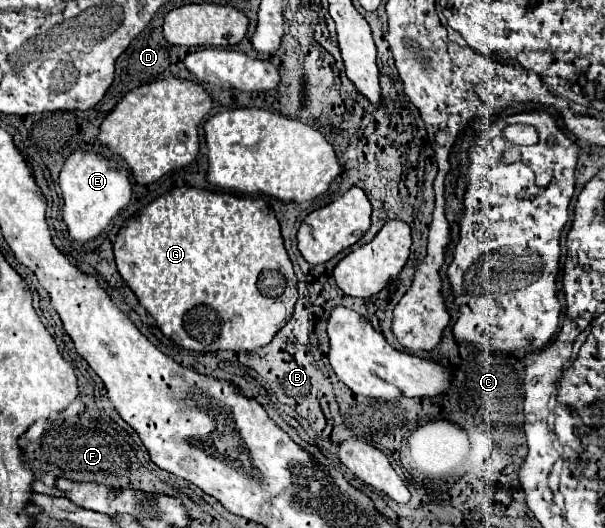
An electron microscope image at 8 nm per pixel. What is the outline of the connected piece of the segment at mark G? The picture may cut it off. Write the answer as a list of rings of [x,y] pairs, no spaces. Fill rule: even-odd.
[[[182,186],[176,190],[166,192],[164,196],[156,198],[148,206],[142,208],[140,214],[132,216],[124,228],[120,228],[116,240],[114,240],[114,256],[116,256],[116,266],[124,282],[132,288],[132,292],[138,296],[140,304],[148,310],[148,314],[158,322],[160,330],[164,336],[174,340],[178,346],[188,348],[188,350],[198,350],[198,352],[216,352],[216,350],[256,350],[266,346],[274,334],[286,326],[286,322],[292,318],[294,304],[298,300],[298,288],[296,288],[296,274],[292,270],[292,262],[284,250],[284,240],[280,236],[280,224],[276,220],[274,210],[268,206],[266,200],[254,198],[254,196],[240,196],[232,192],[210,192],[204,188],[194,188],[194,186]]]

